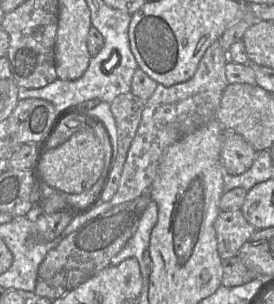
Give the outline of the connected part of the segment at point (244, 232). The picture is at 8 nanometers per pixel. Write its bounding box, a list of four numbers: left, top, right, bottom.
[214,210,257,260]

